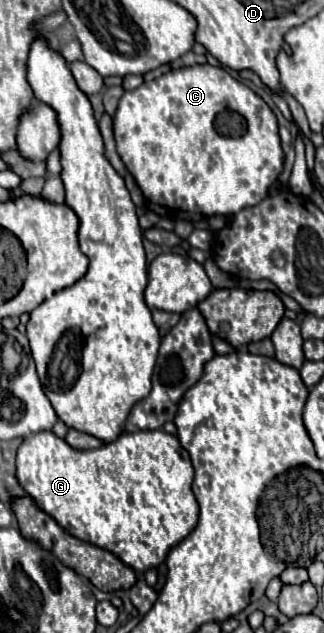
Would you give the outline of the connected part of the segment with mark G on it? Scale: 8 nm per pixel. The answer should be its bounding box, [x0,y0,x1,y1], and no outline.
[16,431,198,571]

